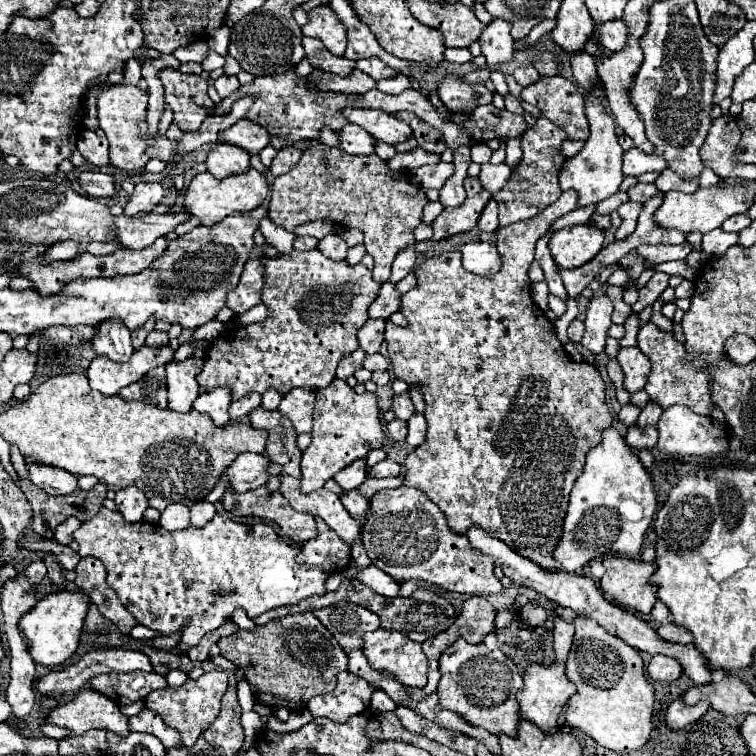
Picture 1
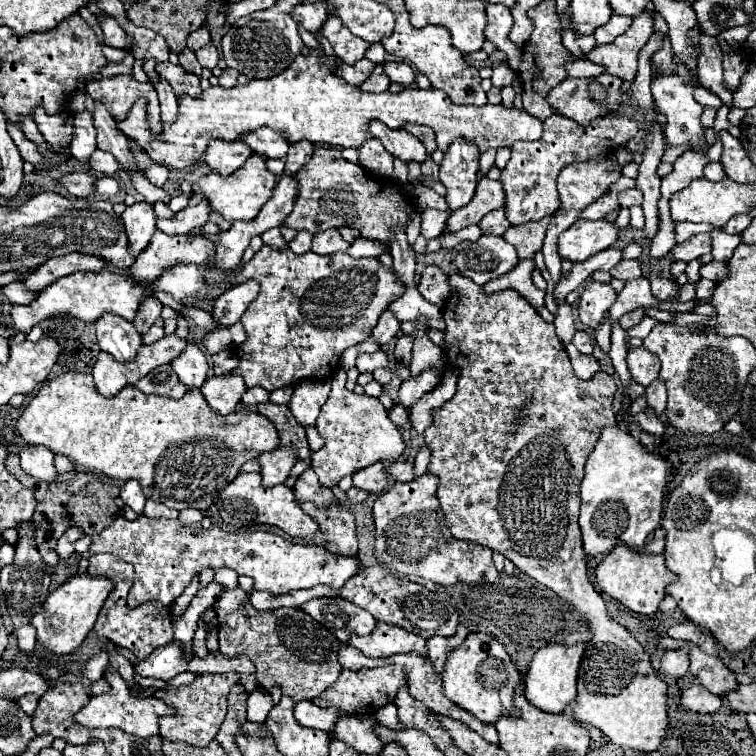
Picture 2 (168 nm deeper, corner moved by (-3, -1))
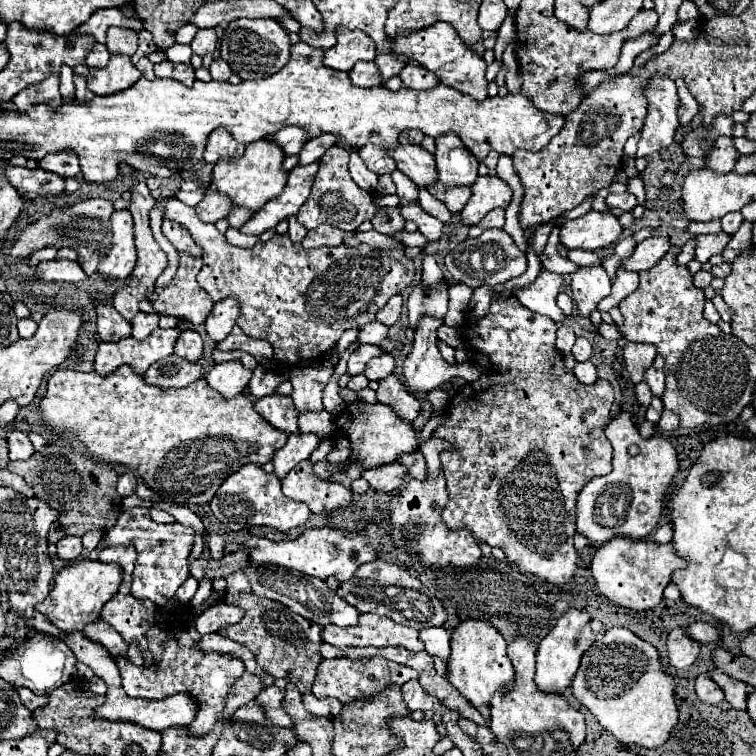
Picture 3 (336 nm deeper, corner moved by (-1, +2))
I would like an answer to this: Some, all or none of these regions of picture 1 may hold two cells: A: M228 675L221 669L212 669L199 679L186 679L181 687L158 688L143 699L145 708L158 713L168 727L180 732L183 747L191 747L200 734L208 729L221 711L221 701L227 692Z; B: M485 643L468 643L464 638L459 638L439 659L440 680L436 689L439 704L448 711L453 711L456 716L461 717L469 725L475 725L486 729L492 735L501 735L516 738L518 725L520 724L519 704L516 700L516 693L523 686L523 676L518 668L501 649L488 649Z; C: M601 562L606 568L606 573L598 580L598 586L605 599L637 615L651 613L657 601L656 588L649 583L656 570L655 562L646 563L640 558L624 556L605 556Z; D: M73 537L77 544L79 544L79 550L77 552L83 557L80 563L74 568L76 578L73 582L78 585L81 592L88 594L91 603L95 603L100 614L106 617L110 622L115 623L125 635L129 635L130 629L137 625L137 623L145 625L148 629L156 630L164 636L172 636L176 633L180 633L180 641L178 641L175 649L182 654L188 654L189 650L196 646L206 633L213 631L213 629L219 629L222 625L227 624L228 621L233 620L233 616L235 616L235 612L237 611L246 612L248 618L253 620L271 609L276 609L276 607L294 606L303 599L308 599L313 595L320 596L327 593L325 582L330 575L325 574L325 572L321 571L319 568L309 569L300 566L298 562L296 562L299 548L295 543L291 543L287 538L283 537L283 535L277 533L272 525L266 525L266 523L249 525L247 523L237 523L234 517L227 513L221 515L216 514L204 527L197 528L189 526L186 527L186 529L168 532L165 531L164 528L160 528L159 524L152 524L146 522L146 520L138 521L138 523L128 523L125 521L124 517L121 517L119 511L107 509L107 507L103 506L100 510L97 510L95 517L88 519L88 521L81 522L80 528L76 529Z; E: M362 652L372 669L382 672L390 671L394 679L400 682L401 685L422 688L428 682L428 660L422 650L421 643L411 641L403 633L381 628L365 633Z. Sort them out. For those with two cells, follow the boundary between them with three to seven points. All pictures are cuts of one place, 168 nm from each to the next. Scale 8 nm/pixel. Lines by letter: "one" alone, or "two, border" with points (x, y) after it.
A: one
B: one
C: one
D: two, border (83, 558), (91, 555), (101, 562), (105, 569), (105, 581), (137, 622)
E: one

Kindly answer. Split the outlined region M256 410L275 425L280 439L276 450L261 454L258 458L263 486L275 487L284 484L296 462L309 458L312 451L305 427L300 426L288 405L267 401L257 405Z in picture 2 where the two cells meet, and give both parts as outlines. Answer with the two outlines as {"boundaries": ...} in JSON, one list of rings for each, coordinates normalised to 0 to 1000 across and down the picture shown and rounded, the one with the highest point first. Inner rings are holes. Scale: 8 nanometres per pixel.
{"boundaries":[[[[353,530],[340,536],[339,542],[364,562],[372,590],[390,591],[390,595],[394,595],[397,607],[401,608],[413,602],[403,565],[397,563],[381,536]]],[[[369,590],[365,595],[358,595],[345,601],[341,612],[345,616],[344,630],[347,630],[348,643],[364,644],[376,640],[384,630],[385,619],[396,611],[397,603],[390,591]]]]}

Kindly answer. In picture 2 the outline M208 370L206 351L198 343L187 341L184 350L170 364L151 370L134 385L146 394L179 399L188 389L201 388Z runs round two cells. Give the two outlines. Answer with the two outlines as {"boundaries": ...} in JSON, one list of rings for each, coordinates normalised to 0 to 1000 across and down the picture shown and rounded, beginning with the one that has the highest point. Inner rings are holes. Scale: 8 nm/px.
{"boundaries":[[[[247,451],[243,463],[225,481],[237,503],[249,515],[266,513],[278,489],[272,464],[262,454],[254,451]]],[[[226,481],[209,484],[197,495],[185,500],[179,508],[180,513],[193,521],[221,524],[229,528],[241,526],[249,513],[237,503]]]]}

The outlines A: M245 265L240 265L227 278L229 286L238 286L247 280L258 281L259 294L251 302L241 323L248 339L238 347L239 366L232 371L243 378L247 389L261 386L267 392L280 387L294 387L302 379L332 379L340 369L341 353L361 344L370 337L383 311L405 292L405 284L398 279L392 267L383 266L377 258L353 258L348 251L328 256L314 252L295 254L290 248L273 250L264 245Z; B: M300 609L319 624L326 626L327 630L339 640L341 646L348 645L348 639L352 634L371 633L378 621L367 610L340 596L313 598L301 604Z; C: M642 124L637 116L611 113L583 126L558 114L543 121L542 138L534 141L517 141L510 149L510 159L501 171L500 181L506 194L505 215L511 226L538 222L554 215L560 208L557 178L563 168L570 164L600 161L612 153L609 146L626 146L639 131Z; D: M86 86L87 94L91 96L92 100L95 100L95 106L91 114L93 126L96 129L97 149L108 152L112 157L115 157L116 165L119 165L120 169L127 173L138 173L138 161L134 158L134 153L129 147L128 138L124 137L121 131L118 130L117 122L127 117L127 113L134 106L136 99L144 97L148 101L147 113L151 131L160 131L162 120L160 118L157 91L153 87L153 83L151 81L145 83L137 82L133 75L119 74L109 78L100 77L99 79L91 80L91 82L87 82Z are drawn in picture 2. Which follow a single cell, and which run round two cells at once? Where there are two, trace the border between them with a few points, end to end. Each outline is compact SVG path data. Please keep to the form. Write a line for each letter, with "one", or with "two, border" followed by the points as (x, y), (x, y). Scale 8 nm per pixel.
A: one
B: one
C: one
D: two, border (95, 102), (98, 101), (117, 121)

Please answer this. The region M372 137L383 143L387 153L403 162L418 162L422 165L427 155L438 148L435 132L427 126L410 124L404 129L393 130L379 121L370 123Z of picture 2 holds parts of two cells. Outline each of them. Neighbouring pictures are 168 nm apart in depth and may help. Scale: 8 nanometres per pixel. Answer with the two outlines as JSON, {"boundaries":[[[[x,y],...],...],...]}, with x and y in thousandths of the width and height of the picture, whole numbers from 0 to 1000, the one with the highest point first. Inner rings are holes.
{"boundaries":[[[[501,160],[489,163],[492,181],[500,183],[507,189],[512,202],[521,210],[533,214],[553,214],[558,218],[565,209],[565,200],[557,187],[541,177],[534,171],[520,172]]],[[[542,164],[534,167],[534,172],[541,175],[545,180],[554,184],[560,193],[562,193],[565,202],[573,204],[574,198],[579,196],[575,175],[565,167]]]]}

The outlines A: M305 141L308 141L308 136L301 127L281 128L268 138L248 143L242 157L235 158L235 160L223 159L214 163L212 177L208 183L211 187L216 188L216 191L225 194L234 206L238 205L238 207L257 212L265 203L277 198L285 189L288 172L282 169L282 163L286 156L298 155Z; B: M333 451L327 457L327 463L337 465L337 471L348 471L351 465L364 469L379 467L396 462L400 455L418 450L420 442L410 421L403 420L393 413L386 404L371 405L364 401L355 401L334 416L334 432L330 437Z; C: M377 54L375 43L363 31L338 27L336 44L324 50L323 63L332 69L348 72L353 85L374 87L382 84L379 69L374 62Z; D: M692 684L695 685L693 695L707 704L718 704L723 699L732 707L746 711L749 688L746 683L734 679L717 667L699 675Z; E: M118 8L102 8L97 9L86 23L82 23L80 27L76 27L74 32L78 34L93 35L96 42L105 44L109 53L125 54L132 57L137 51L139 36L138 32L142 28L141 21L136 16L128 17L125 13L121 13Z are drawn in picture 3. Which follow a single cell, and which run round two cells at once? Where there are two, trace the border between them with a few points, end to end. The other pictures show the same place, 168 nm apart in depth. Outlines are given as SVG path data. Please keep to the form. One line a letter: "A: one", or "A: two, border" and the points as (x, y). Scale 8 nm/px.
A: two, border (267, 139), (272, 141), (285, 156)
B: one
C: two, border (373, 61), (359, 60), (348, 72)
D: two, border (708, 672), (708, 676), (720, 688), (724, 698)
E: two, border (137, 32), (132, 28), (112, 25), (105, 33), (105, 43)

